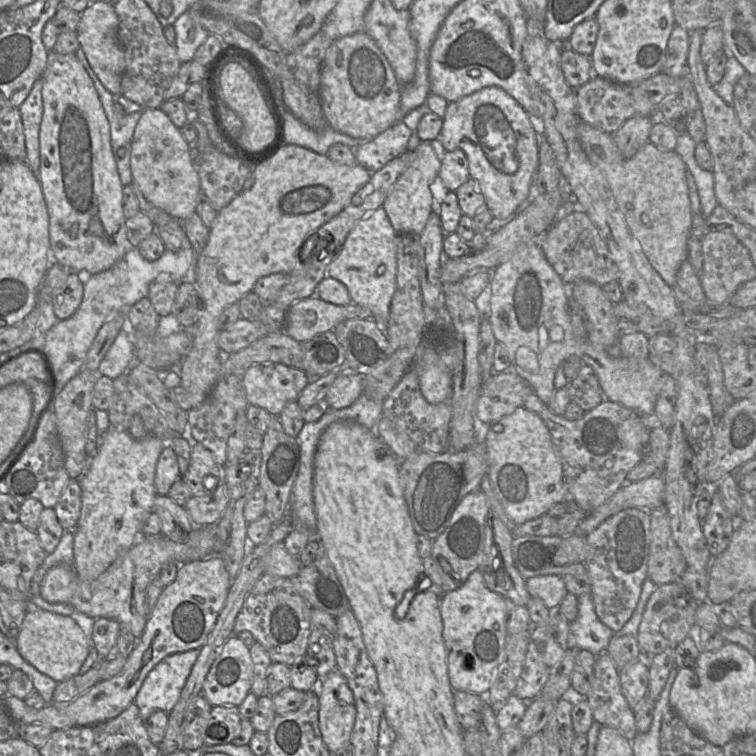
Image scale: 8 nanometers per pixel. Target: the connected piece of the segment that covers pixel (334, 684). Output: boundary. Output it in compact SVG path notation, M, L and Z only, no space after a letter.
M338 670L324 680L318 701L323 742L332 754L337 755L344 746L351 744L356 717L353 693Z

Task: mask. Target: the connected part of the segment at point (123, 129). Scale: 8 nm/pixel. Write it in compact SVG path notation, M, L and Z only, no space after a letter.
M81 47L77 48L75 54L94 82L101 104L109 121L111 148L121 183L123 186L131 184L133 182L130 166L131 143L135 127L143 111L141 110L130 114L117 115L113 108L114 95L100 82L90 67L83 49Z

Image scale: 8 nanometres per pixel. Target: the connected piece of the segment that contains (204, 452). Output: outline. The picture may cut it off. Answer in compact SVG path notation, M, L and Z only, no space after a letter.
M201 443L191 447L190 463L181 477L192 496L209 495L223 483L222 467L214 460L212 453Z

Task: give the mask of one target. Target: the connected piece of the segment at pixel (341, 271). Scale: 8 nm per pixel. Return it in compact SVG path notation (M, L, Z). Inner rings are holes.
M379 207L356 222L339 254L327 267L327 276L343 283L349 291L351 301L367 307L378 328L384 331L396 289L397 236L384 208Z

